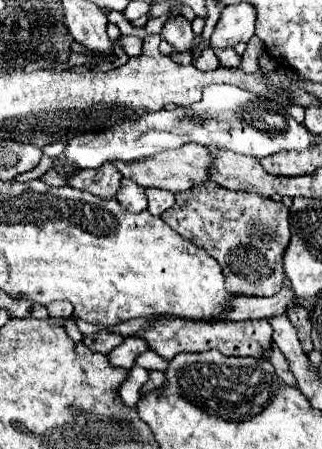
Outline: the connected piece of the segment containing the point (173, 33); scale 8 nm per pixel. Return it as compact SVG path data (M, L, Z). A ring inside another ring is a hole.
M178 16L176 20L168 20L160 36L178 52L188 52L194 48L194 32L192 32L190 22L184 16Z

